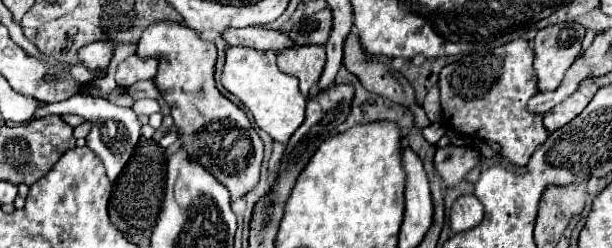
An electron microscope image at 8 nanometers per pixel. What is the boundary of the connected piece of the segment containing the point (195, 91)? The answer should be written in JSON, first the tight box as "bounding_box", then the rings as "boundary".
{"bounding_box":[136,22,264,200],"boundary":[[[154,22],[144,30],[136,54],[158,58],[154,84],[170,106],[170,114],[178,126],[178,140],[188,152],[188,160],[200,162],[220,184],[228,188],[232,200],[250,192],[260,178],[264,144],[250,126],[248,116],[216,88],[216,46],[200,40],[198,34],[184,24]]]}

